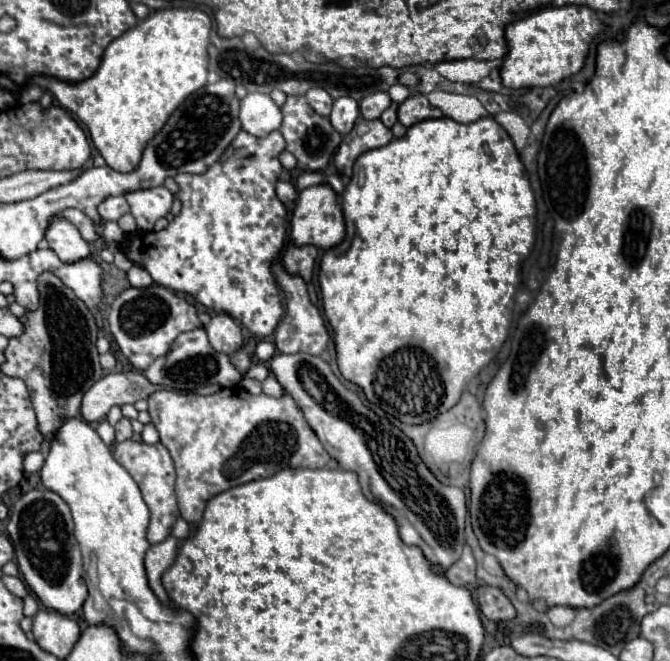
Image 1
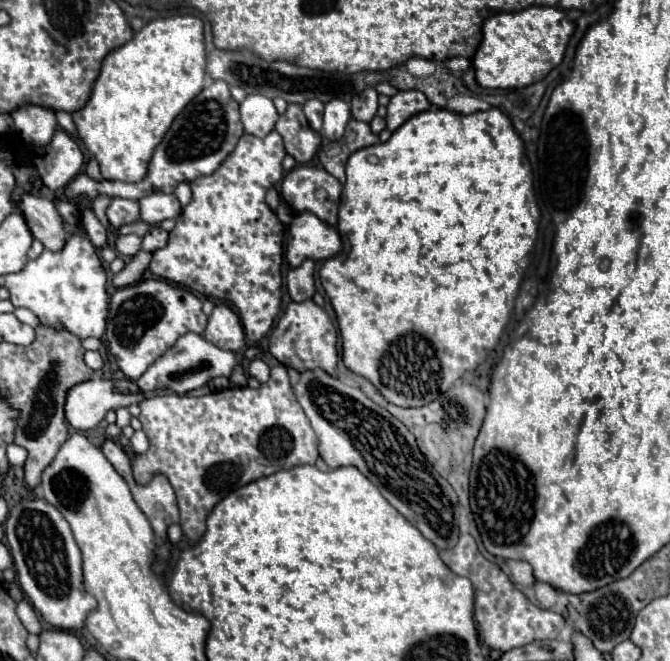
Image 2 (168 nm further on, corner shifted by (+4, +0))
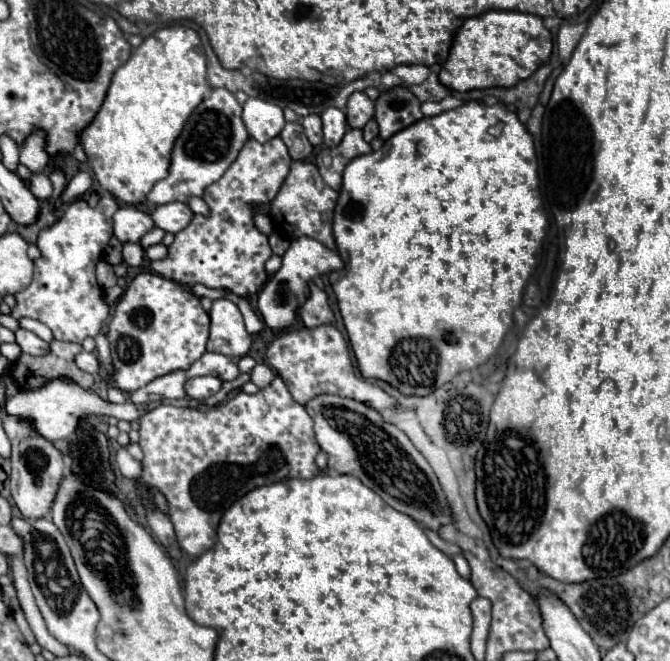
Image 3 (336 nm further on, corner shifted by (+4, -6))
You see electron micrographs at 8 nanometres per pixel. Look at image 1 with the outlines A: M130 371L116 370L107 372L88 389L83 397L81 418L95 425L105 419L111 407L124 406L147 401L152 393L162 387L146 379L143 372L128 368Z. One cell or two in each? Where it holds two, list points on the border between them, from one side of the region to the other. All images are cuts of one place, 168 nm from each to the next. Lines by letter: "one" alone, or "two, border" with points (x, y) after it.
A: one

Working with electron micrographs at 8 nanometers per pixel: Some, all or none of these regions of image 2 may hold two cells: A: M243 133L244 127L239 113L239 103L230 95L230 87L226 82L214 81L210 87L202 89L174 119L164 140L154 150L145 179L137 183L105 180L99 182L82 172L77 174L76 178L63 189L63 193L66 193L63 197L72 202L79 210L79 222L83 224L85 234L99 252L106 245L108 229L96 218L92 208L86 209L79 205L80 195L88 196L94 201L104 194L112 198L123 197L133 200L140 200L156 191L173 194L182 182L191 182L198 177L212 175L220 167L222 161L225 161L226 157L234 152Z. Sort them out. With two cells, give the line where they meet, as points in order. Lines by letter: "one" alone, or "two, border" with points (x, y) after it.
A: one

